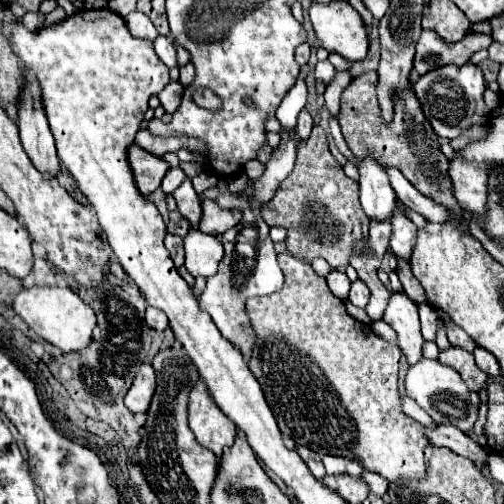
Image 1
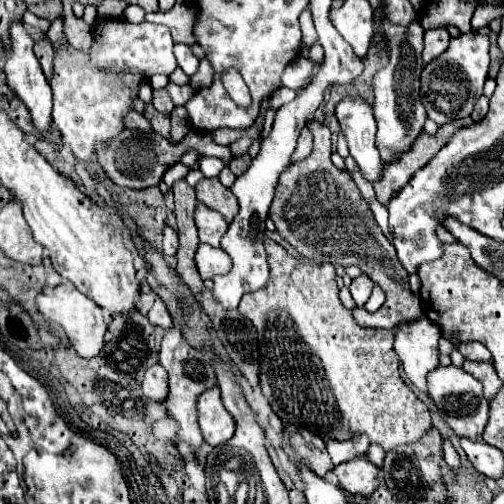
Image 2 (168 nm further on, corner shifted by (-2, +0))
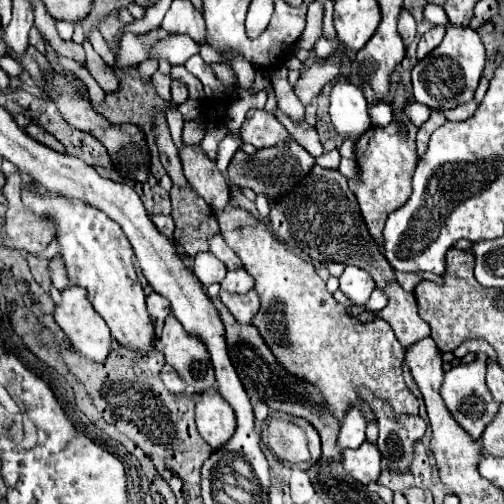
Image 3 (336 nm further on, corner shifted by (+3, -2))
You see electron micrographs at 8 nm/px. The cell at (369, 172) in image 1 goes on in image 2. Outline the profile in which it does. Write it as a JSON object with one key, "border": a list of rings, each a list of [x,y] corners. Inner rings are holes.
{"border":[[[345,96],[335,106],[337,120],[349,144],[349,152],[359,164],[365,178],[373,184],[381,174],[381,158],[375,148],[375,118],[371,104],[361,96]]]}

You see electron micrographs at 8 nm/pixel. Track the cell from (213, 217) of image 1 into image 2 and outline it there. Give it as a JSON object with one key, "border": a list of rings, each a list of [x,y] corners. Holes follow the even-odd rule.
{"border":[[[203,178],[201,182],[197,182],[195,192],[197,192],[199,202],[203,202],[211,210],[217,210],[219,214],[223,214],[227,222],[231,222],[235,218],[235,214],[239,210],[237,198],[233,196],[233,192],[229,188],[225,188],[219,182],[219,178]]]}

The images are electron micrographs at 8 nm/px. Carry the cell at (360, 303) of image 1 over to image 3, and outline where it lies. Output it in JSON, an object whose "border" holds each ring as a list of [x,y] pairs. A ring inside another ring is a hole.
{"border":[[[346,266],[344,274],[340,276],[340,290],[356,306],[364,306],[374,288],[376,288],[374,280],[368,276],[368,272],[364,272],[360,268]]]}

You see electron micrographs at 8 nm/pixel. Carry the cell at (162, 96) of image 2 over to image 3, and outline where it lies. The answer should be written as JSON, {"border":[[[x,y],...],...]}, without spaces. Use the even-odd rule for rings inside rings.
{"border":[[[156,72],[156,74],[152,76],[152,86],[154,86],[156,94],[158,94],[166,104],[170,102],[170,82],[172,82],[170,74],[160,74],[160,72]]]}

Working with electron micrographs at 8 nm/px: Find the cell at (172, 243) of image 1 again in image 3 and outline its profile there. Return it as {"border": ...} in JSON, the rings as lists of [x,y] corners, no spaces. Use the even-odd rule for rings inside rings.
{"border":[[[152,214],[152,222],[154,226],[172,242],[174,240],[174,222],[170,216],[160,216],[160,214]]]}

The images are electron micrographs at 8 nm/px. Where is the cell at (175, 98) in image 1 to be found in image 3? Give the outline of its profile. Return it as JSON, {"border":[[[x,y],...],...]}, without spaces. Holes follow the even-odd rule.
{"border":[[[172,80],[172,102],[178,106],[178,104],[186,102],[186,98],[188,98],[186,86],[182,82],[178,82],[178,80]]]}

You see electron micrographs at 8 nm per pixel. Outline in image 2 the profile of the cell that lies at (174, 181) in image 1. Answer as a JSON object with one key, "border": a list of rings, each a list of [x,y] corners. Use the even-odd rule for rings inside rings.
{"border":[[[177,162],[177,164],[173,164],[173,166],[165,172],[163,182],[171,188],[171,186],[173,186],[173,182],[177,182],[177,180],[185,178],[185,176],[187,176],[187,172],[189,172],[189,168],[187,168],[187,166],[183,166],[181,162]]]}

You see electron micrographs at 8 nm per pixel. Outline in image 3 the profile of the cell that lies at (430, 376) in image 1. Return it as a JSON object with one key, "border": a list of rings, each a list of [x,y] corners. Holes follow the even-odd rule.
{"border":[[[478,356],[478,360],[474,364],[460,364],[460,366],[454,366],[450,368],[446,374],[444,374],[444,382],[440,386],[440,396],[446,404],[446,408],[452,412],[454,420],[474,438],[478,440],[484,432],[484,428],[490,424],[490,420],[496,416],[498,412],[498,402],[492,398],[492,394],[488,392],[486,388],[486,382],[484,382],[484,360],[486,356]]]}

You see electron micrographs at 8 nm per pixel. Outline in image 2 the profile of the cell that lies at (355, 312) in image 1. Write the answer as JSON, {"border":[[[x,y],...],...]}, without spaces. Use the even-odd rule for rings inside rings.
{"border":[[[309,120],[307,128],[313,136],[313,152],[305,160],[291,164],[277,182],[275,198],[269,210],[269,218],[275,222],[277,232],[301,256],[343,268],[359,266],[375,284],[385,290],[387,300],[377,312],[370,313],[363,307],[352,310],[353,318],[359,326],[393,330],[397,322],[413,322],[413,318],[423,318],[425,314],[421,310],[421,302],[409,288],[409,274],[401,266],[393,244],[377,226],[369,204],[363,200],[349,172],[335,168],[331,162],[329,128],[317,120]],[[329,174],[335,182],[335,192],[329,192],[329,184],[325,180]]]}

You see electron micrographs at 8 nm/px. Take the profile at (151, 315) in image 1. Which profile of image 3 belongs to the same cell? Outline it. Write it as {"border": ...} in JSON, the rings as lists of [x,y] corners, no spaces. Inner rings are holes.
{"border":[[[152,292],[152,294],[146,298],[146,304],[148,304],[150,318],[152,318],[154,322],[164,322],[166,316],[170,314],[170,304],[168,304],[168,300],[164,300],[162,296],[158,296],[156,292]]]}

